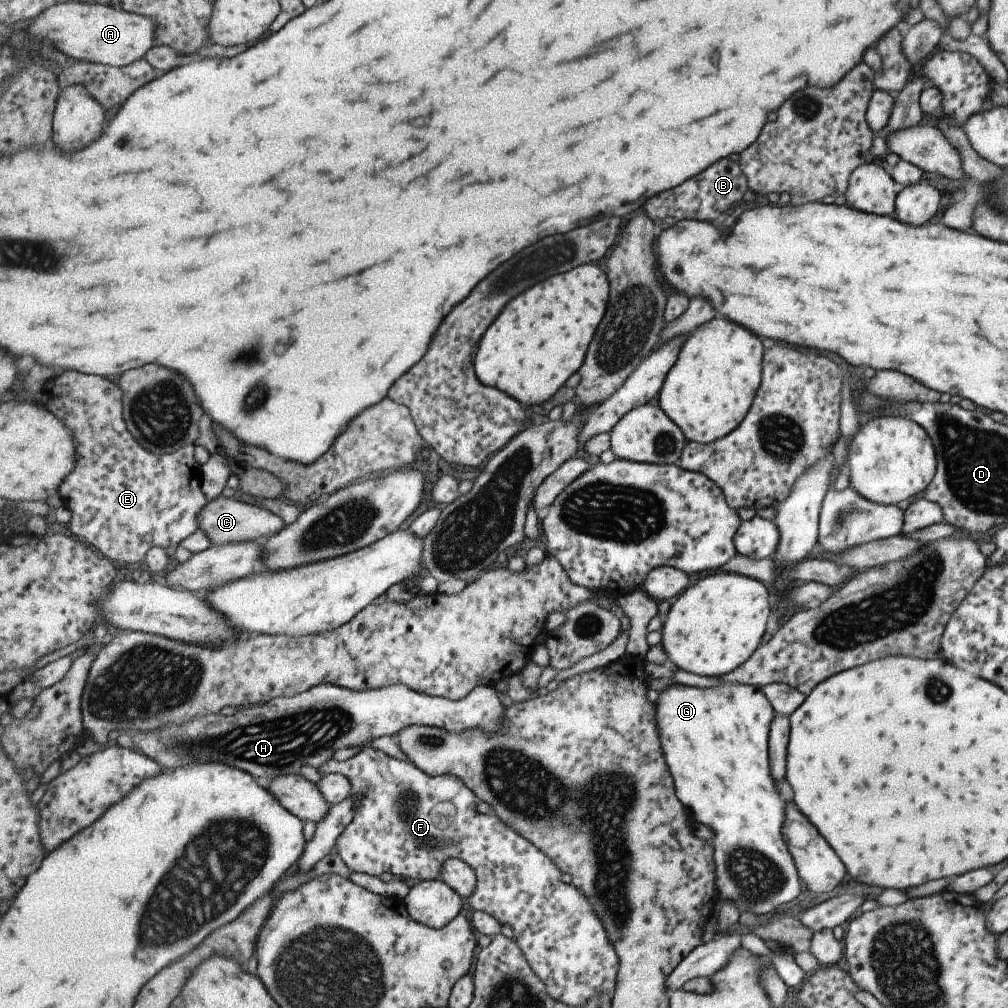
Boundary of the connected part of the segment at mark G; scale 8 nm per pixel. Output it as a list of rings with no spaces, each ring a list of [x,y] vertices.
[[[725,683],[709,688],[697,688],[687,685],[669,685],[664,691],[659,693],[659,698],[656,704],[656,725],[660,730],[660,739],[664,748],[664,755],[669,764],[669,768],[673,768],[673,776],[677,780],[677,796],[686,808],[691,808],[697,820],[701,820],[703,824],[709,824],[715,830],[715,836],[712,843],[716,848],[716,865],[717,878],[720,898],[735,901],[741,911],[754,912],[755,914],[763,914],[776,909],[776,906],[781,906],[785,902],[793,900],[799,894],[799,873],[796,871],[795,861],[792,859],[790,852],[787,852],[788,847],[781,840],[781,824],[783,824],[783,806],[785,802],[779,798],[775,784],[769,776],[769,764],[767,764],[767,730],[769,730],[769,722],[773,719],[773,710],[771,710],[771,702],[762,692],[757,690],[753,685],[747,683]]]

